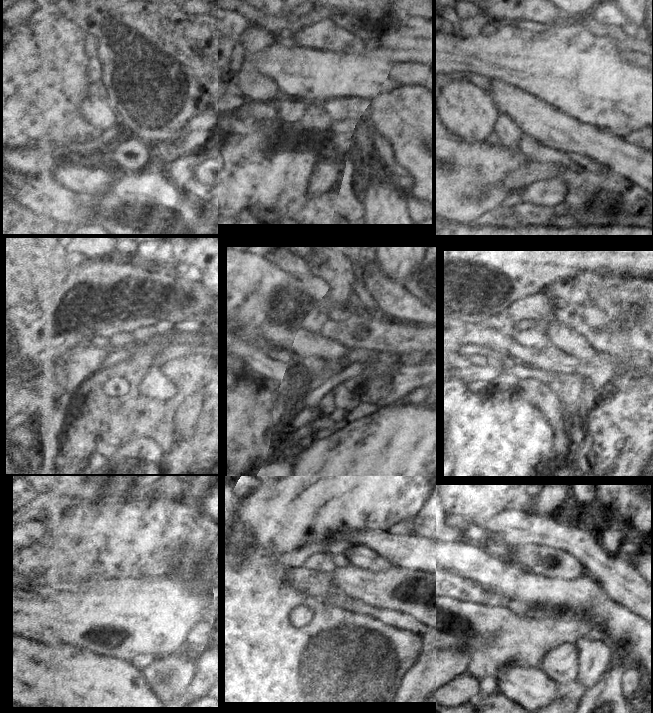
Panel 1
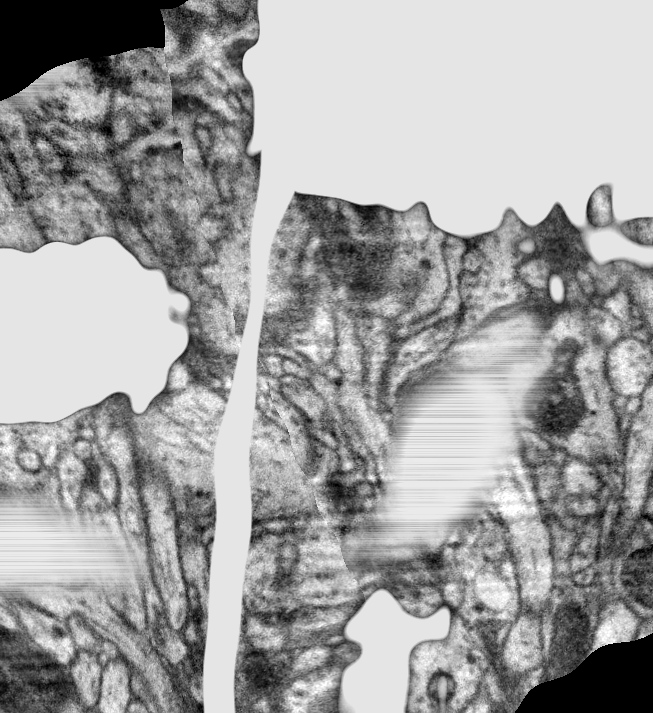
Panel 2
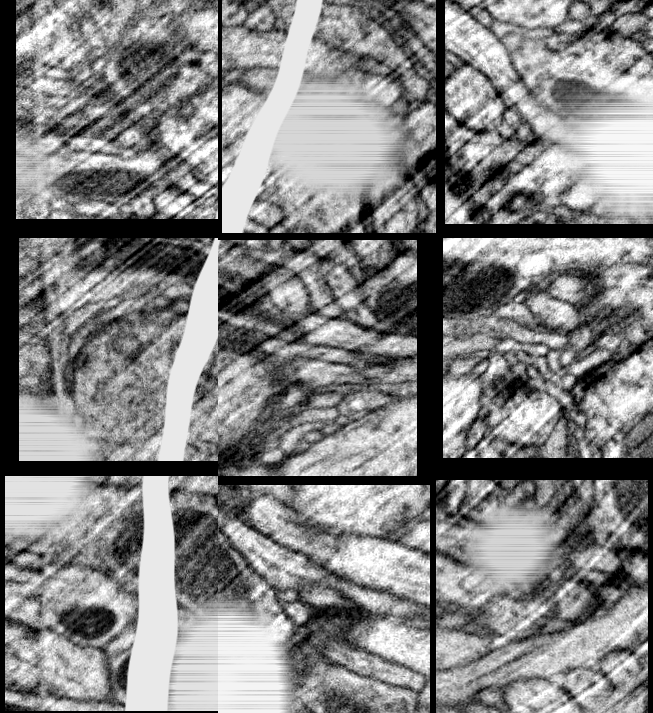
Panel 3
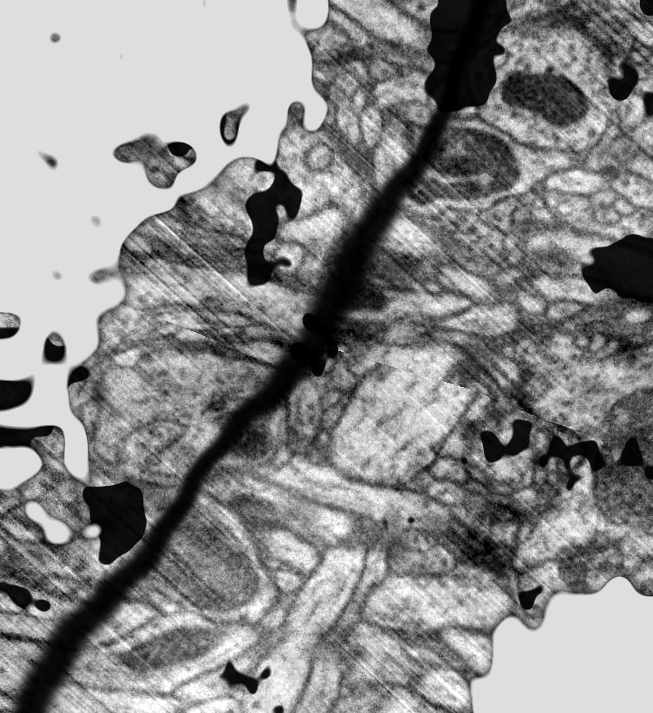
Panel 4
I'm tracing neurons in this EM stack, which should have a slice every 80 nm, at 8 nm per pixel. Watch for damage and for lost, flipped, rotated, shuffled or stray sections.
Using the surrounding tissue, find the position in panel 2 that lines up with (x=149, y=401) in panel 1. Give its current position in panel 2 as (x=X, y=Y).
(x=208, y=179)

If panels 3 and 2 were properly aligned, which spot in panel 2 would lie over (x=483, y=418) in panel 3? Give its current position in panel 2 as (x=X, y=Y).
(x=305, y=530)

